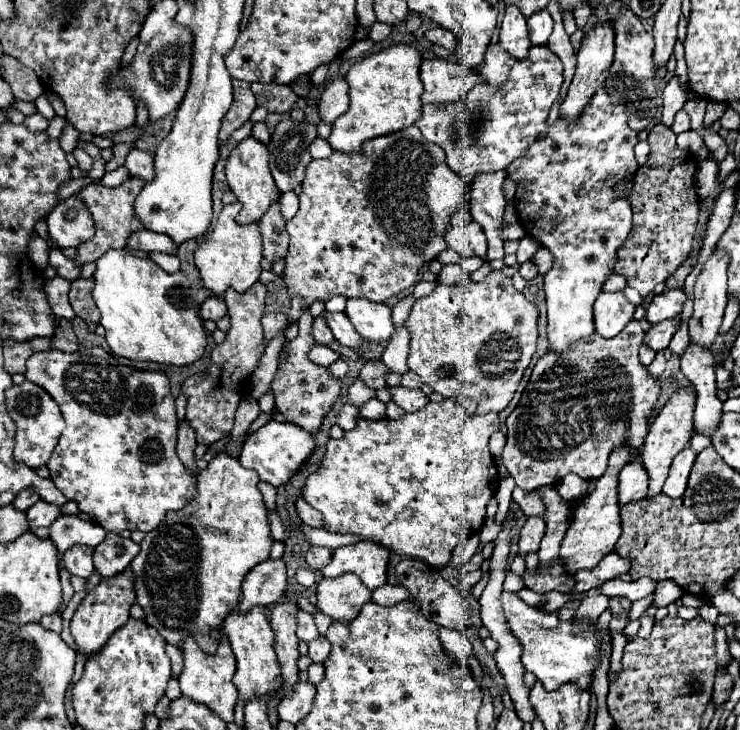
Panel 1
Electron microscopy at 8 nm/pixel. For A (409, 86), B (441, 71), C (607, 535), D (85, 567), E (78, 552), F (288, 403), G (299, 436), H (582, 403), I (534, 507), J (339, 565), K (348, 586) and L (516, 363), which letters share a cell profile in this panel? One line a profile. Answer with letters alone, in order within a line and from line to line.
A
B
C
D E
F
G
H
I
J
K
L

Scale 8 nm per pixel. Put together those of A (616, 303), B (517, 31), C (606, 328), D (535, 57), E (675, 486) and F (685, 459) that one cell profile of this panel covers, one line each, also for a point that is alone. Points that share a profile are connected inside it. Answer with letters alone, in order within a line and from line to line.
A C
B
D
E F

